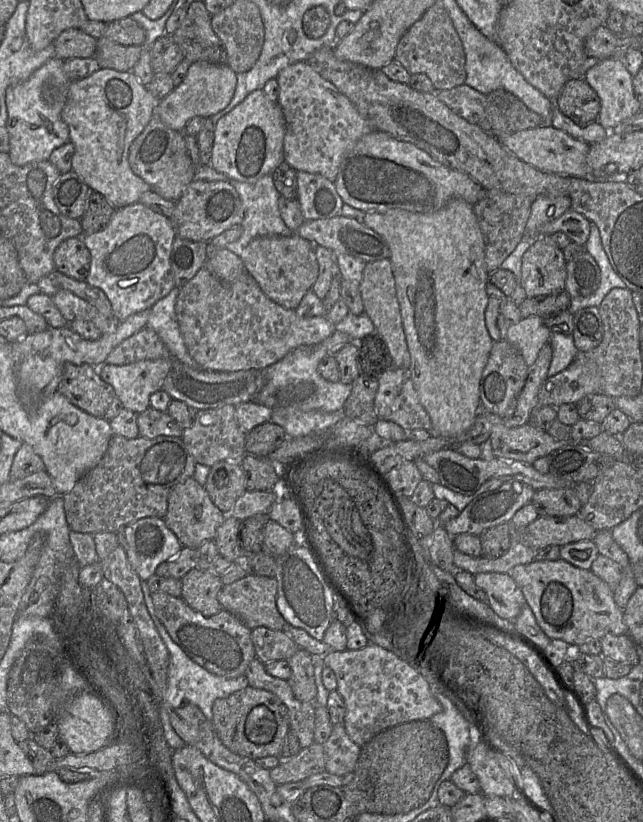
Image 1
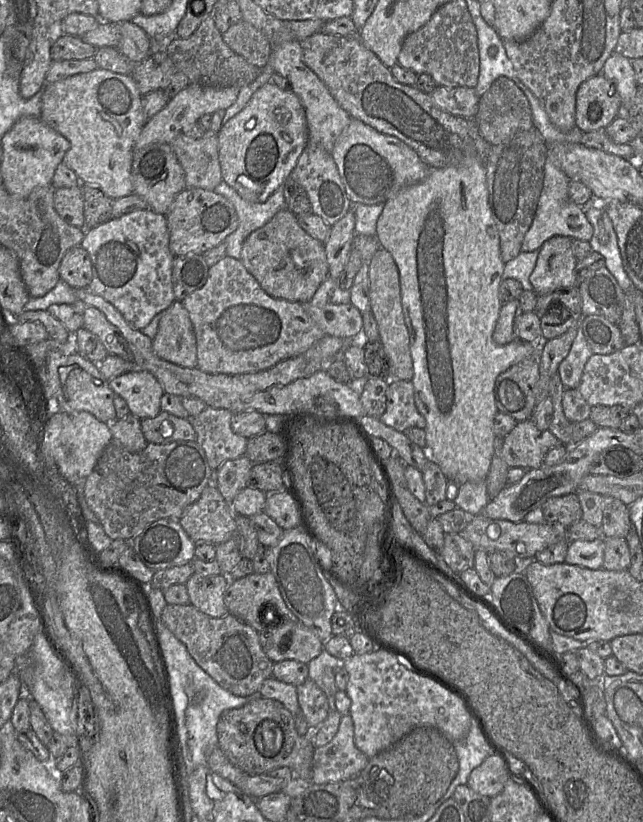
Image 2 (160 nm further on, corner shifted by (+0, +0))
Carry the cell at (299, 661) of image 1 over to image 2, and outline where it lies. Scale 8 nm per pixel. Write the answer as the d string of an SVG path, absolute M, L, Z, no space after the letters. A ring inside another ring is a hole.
M309 678L297 686L296 691L300 711L313 732L328 716L329 707L327 697Z

